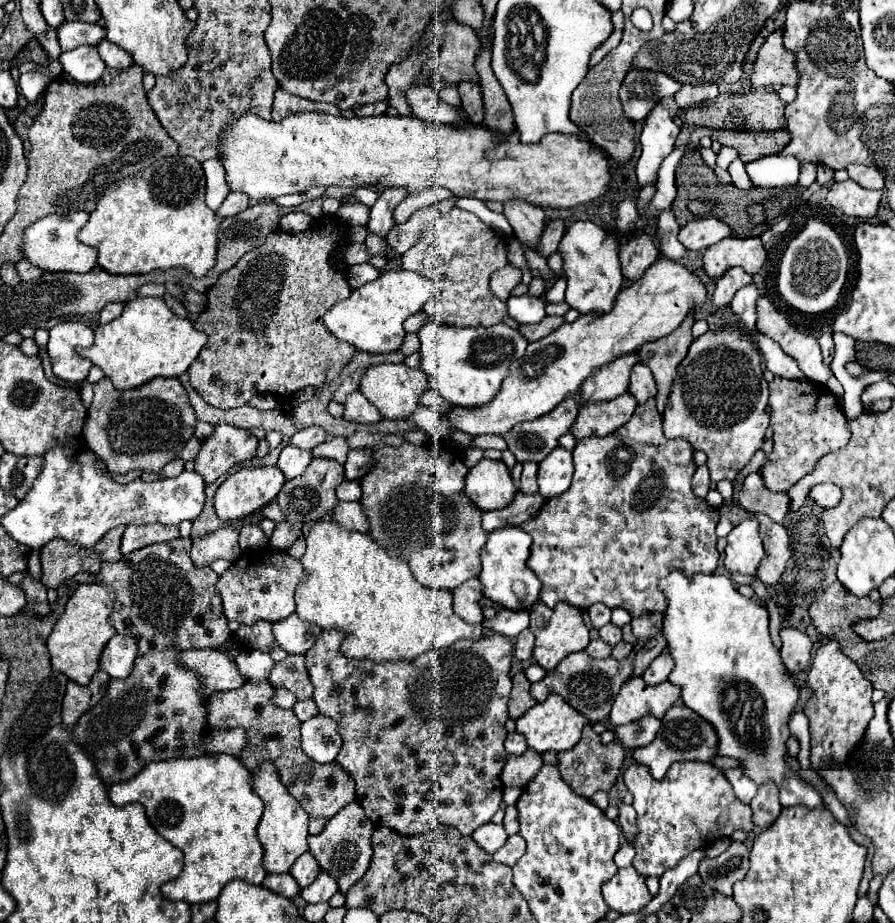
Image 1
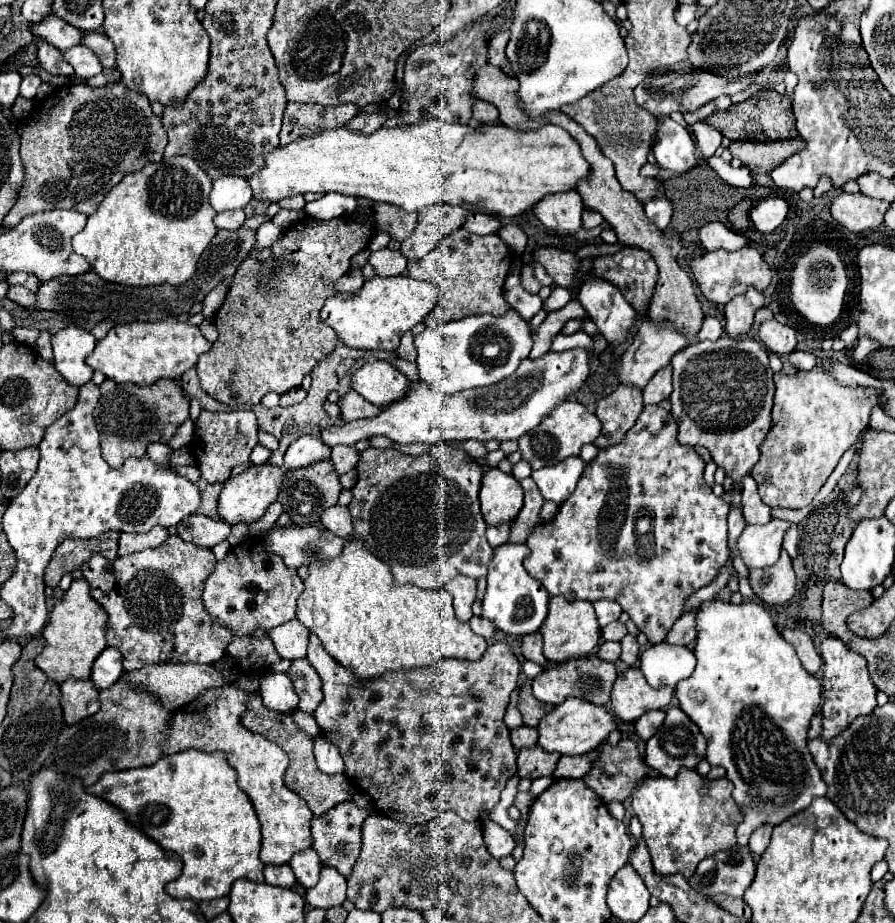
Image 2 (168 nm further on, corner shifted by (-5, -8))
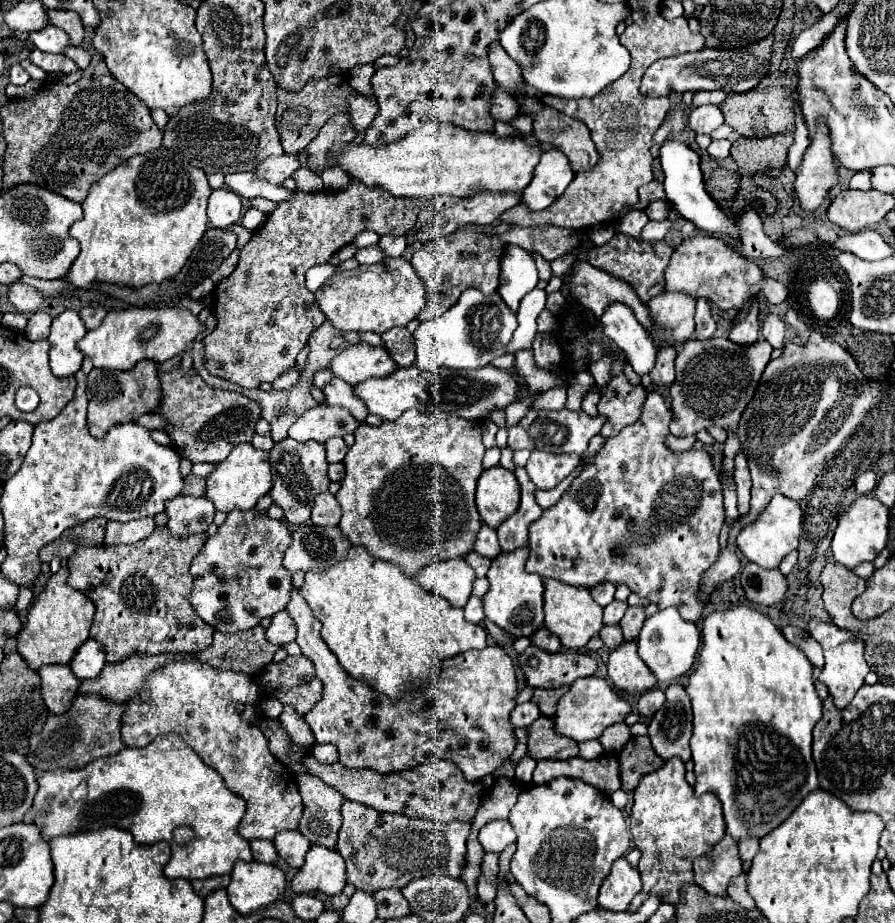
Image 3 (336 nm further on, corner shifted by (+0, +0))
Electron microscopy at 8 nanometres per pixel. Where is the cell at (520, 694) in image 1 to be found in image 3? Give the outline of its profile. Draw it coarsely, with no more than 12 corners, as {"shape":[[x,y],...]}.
{"shape":[[569,688],[535,690],[533,702],[543,716],[553,716]]}

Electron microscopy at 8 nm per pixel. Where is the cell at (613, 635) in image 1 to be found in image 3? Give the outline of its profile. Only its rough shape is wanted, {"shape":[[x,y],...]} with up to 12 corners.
{"shape":[[611,602],[603,610],[603,624],[619,624],[627,602]]}

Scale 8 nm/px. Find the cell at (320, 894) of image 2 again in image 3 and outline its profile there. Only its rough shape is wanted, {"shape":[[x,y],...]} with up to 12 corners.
{"shape":[[311,846],[291,882],[295,894],[341,894],[345,862],[339,852]]}

